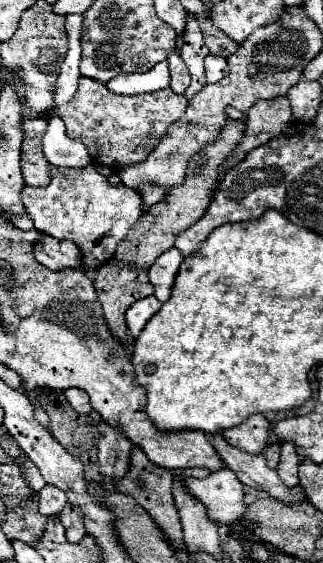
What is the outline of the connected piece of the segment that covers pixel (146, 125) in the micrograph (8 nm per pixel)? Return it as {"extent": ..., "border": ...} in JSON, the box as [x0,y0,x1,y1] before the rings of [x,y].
{"extent":[59,76,187,168],"border":[[[81,76],[75,96],[59,106],[59,118],[67,126],[67,136],[73,140],[83,140],[93,162],[109,168],[133,166],[147,158],[155,144],[167,134],[167,128],[183,116],[187,108],[185,94],[175,94],[171,88],[121,96],[111,92],[103,82]]]}

